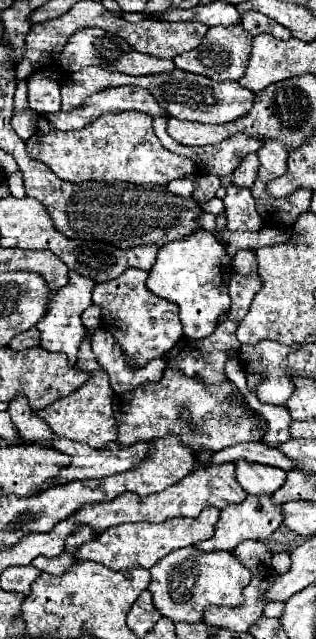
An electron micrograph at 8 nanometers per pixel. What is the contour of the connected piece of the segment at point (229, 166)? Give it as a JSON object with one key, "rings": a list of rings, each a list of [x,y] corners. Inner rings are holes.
{"rings":[[[155,116],[153,128],[155,128],[157,138],[161,140],[161,144],[169,152],[191,158],[197,164],[197,168],[201,168],[201,172],[215,174],[215,176],[233,173],[246,155],[256,152],[263,144],[261,138],[253,138],[247,134],[235,134],[235,136],[225,138],[223,142],[219,142],[215,146],[191,148],[191,146],[177,144],[167,134],[167,116]]]}

